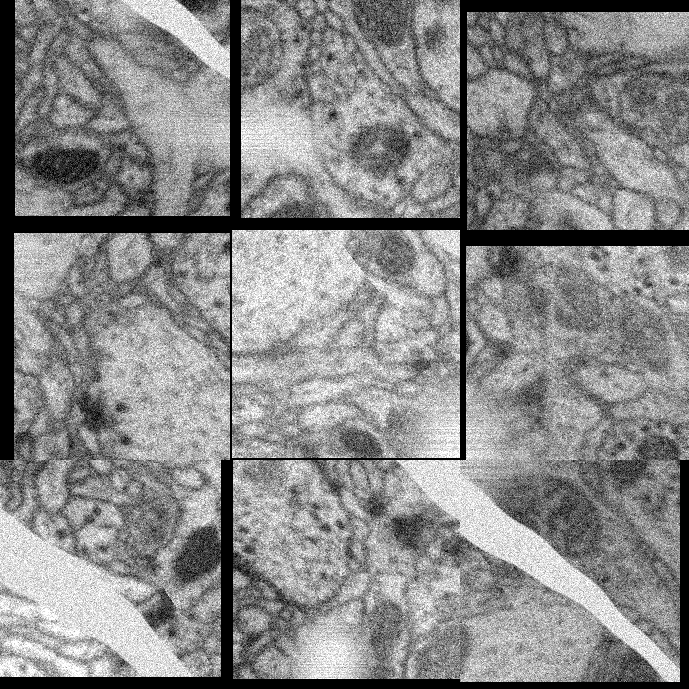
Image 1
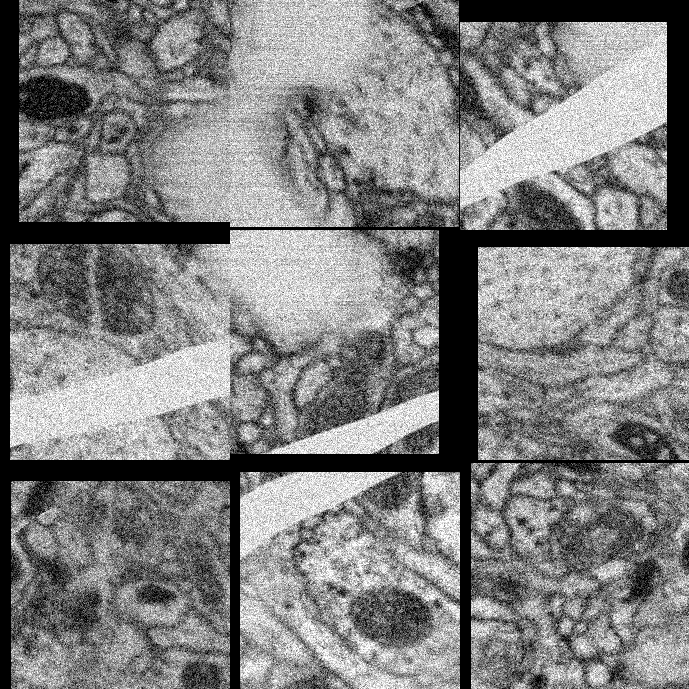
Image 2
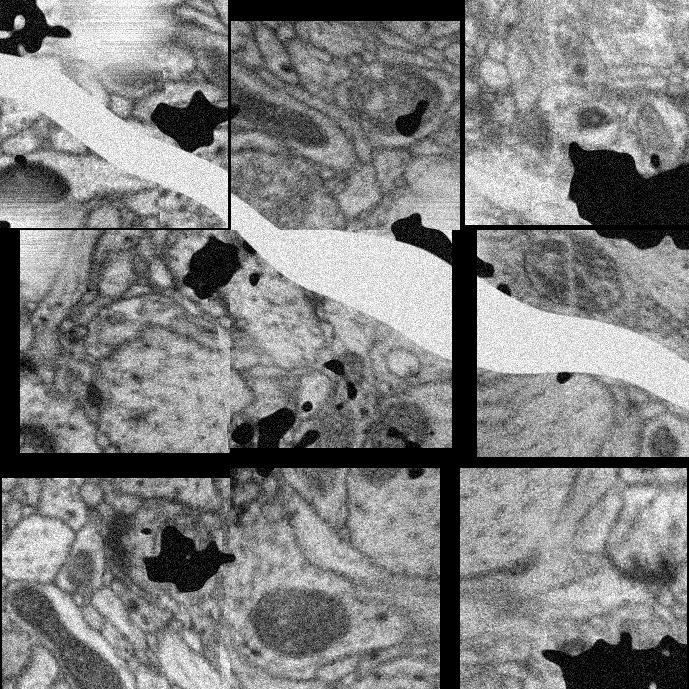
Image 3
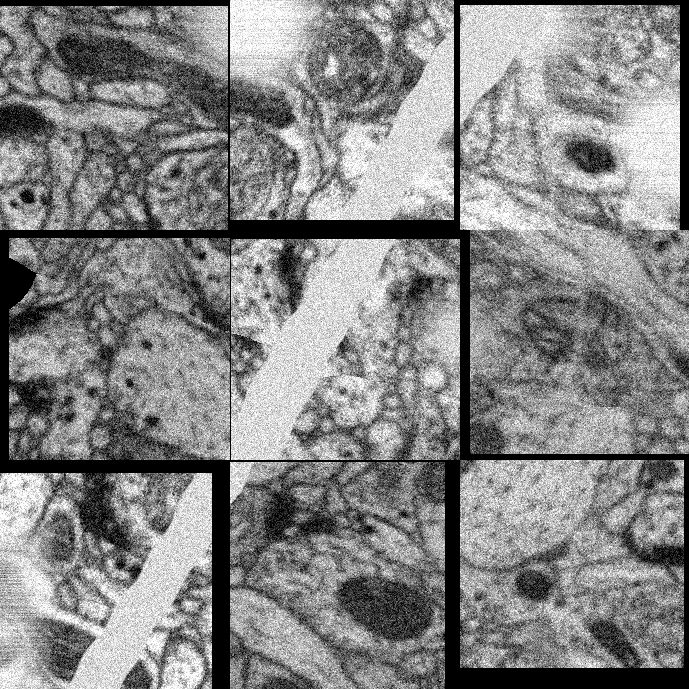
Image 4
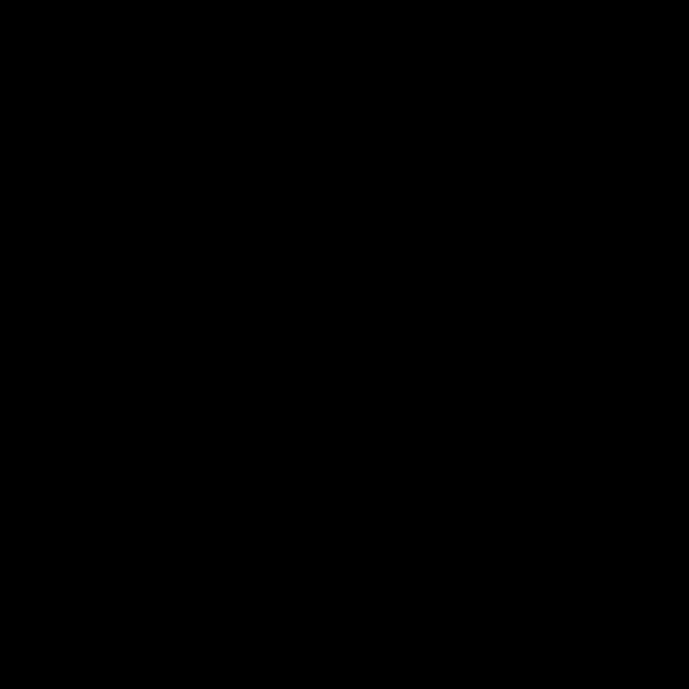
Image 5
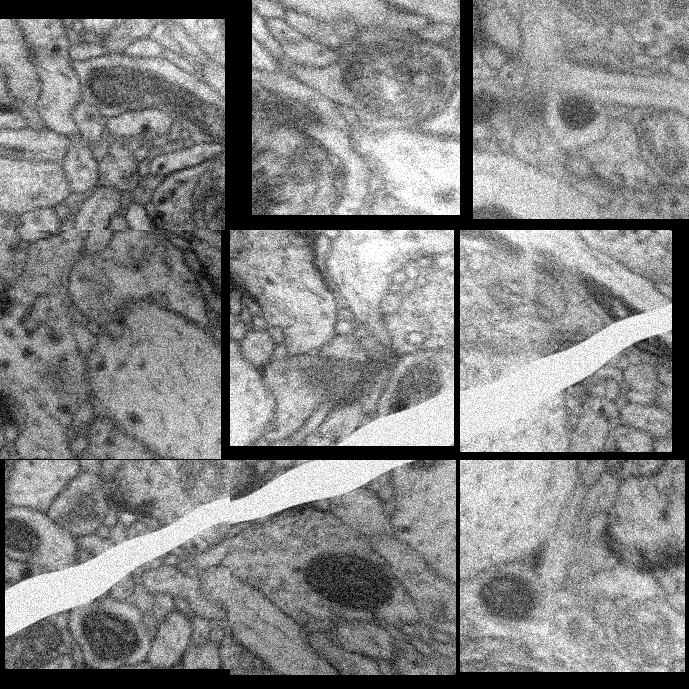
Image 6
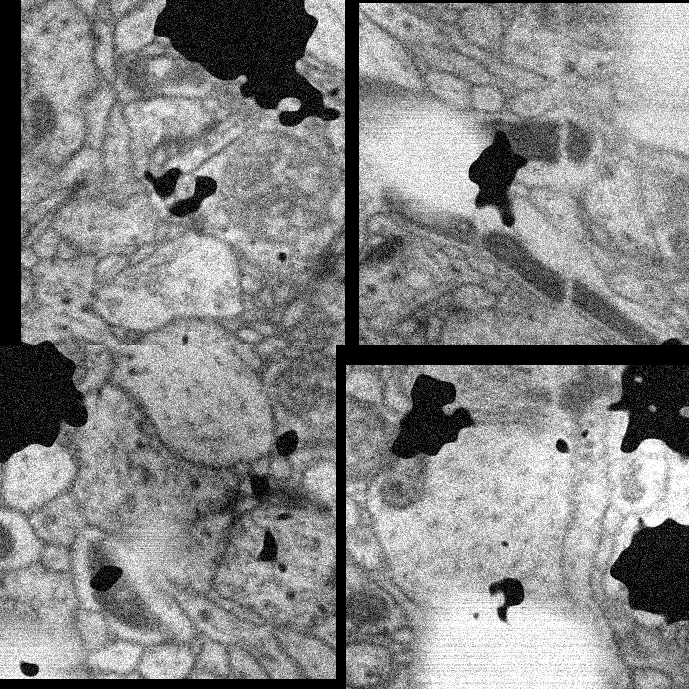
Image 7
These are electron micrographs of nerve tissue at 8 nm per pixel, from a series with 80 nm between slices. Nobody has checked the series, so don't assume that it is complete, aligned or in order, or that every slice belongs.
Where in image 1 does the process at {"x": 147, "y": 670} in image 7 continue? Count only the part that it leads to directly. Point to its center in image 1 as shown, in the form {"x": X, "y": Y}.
{"x": 633, "y": 212}

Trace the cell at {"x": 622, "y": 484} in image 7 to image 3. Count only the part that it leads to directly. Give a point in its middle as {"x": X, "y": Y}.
{"x": 675, "y": 441}

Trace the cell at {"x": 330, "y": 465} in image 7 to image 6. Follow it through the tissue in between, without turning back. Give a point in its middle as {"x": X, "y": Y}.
{"x": 359, "y": 510}

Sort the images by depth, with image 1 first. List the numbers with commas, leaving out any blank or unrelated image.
1, 2, 3, 4, 6, 7

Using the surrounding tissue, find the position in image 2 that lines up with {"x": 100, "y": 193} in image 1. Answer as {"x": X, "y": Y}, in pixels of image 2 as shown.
{"x": 84, "y": 128}

